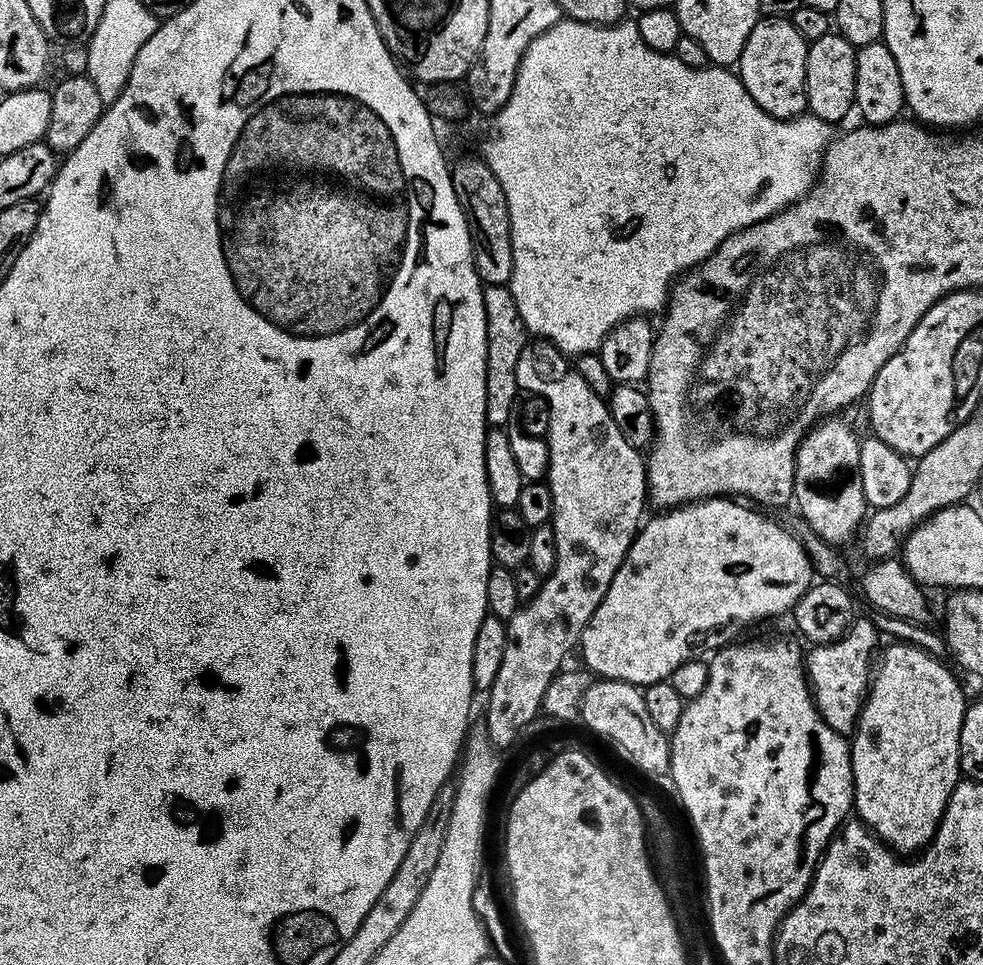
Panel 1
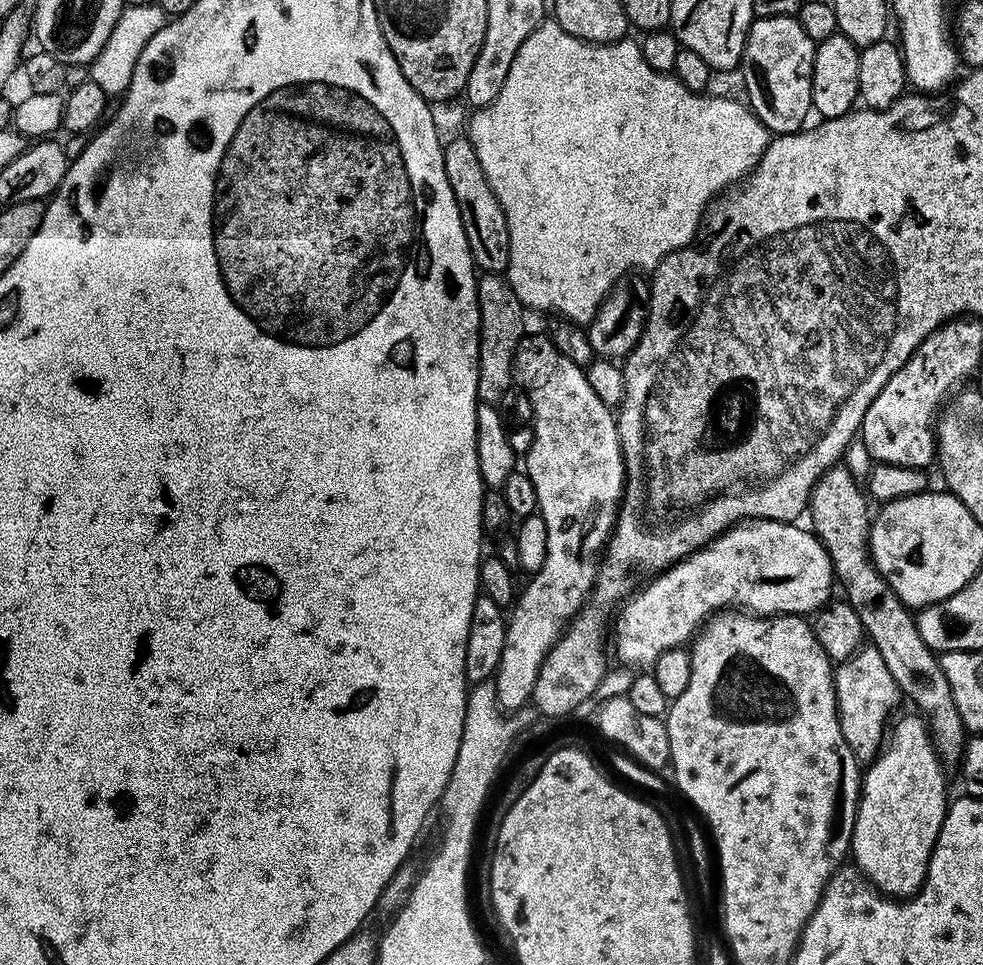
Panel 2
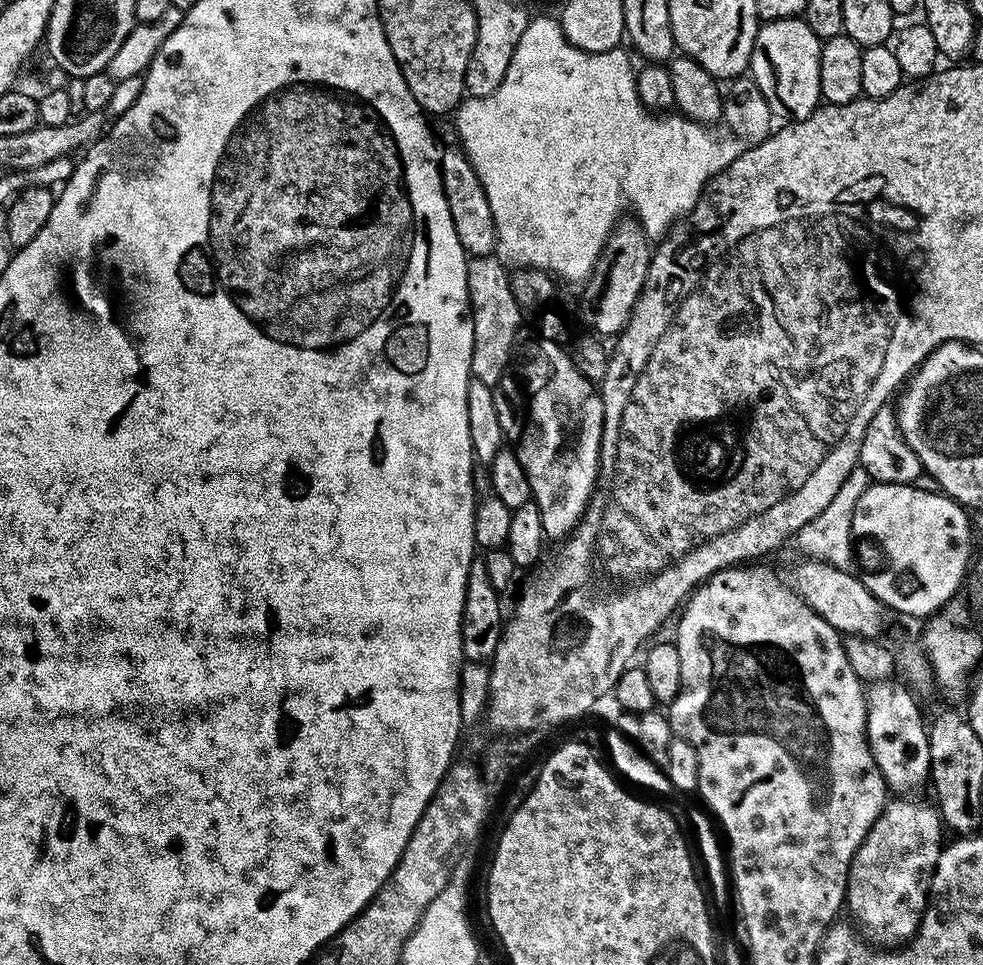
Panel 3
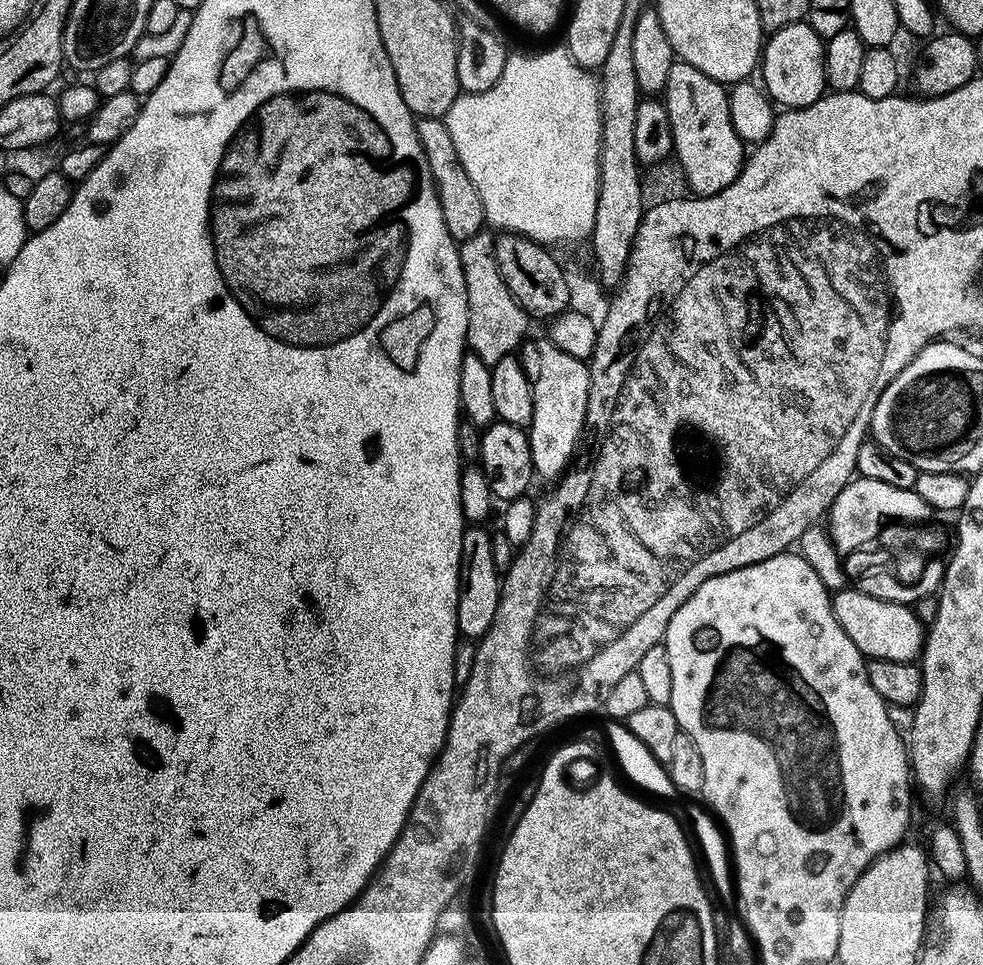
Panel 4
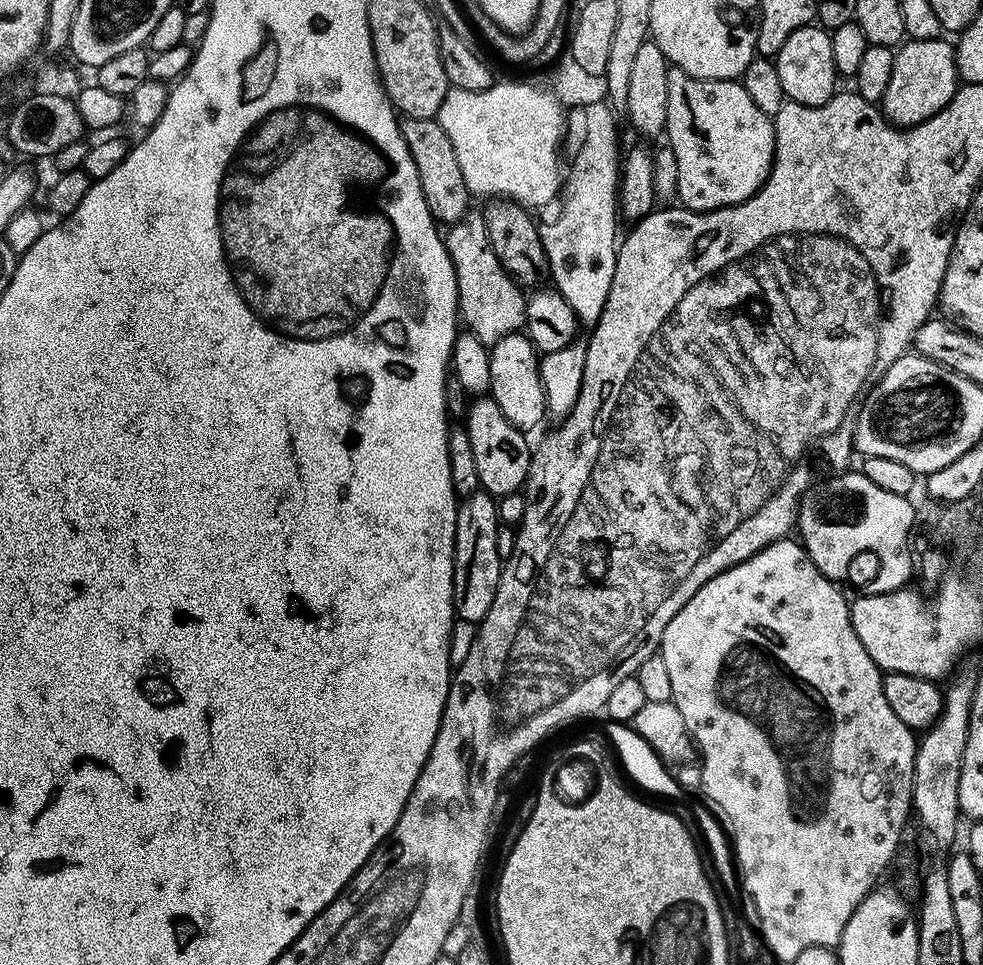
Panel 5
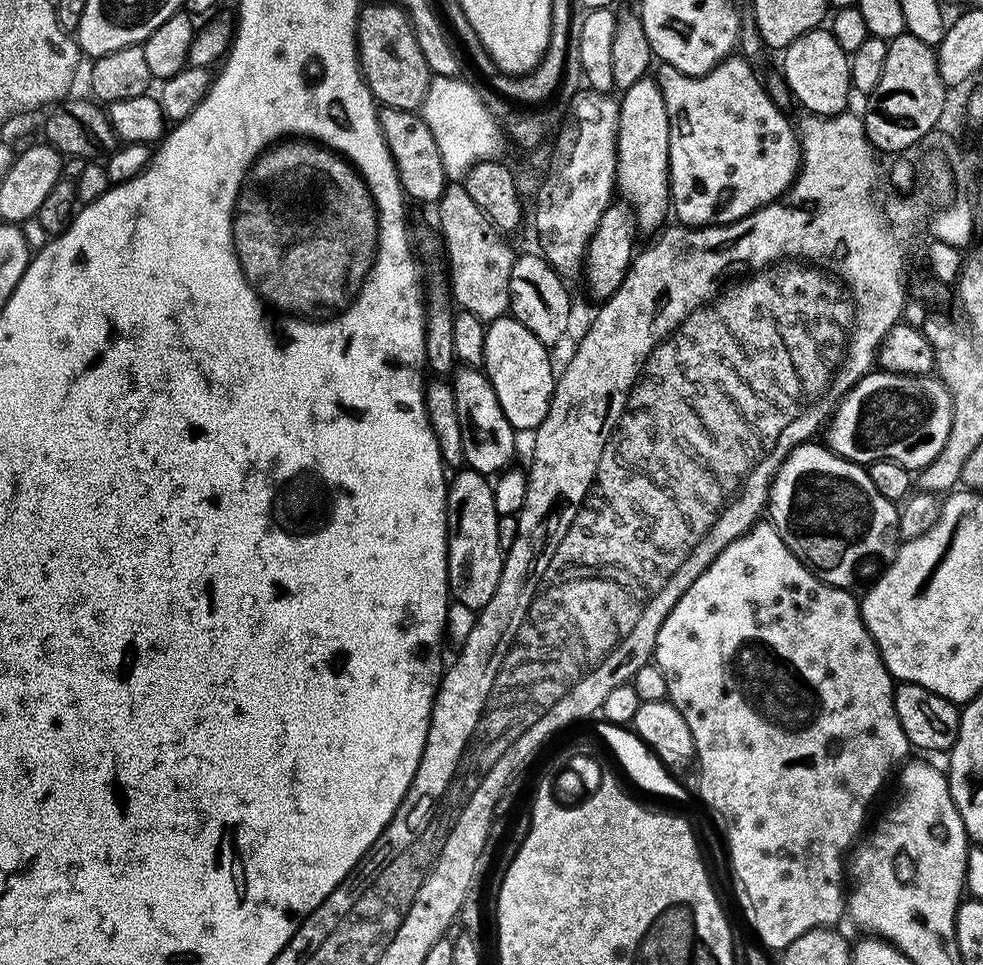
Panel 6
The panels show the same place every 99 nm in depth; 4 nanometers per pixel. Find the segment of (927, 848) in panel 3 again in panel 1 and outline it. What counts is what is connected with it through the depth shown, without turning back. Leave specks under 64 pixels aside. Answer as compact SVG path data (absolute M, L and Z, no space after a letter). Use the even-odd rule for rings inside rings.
M903 642L889 643L889 648L883 649L878 663L874 668L874 675L870 681L868 697L864 699L864 709L856 719L856 731L850 740L852 754L852 781L854 782L854 812L865 826L872 831L884 844L897 854L916 854L928 847L932 842L932 835L938 830L940 819L948 805L950 794L962 779L960 771L960 735L962 734L962 718L966 707L964 688L956 681L956 676L943 663L943 659L931 656L922 648L915 648L912 644Z

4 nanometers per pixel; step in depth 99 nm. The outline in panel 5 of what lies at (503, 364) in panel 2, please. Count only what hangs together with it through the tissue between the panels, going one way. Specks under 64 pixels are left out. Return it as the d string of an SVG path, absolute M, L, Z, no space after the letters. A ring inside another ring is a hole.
M469 214L447 229L443 237L452 260L458 286L458 316L466 323L467 331L473 332L486 345L494 345L502 338L519 333L525 327L525 293L509 276L496 254L492 252L490 237L483 215Z

